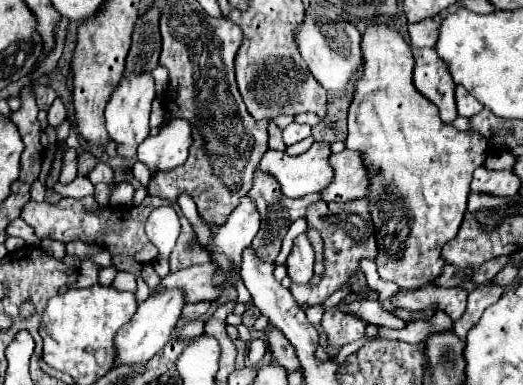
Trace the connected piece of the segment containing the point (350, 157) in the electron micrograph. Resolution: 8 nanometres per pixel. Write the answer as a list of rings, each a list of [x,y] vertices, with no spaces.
[[[343,150],[329,156],[333,168],[333,180],[323,190],[321,200],[325,202],[349,202],[367,196],[367,168],[363,166],[363,154],[355,150]]]

